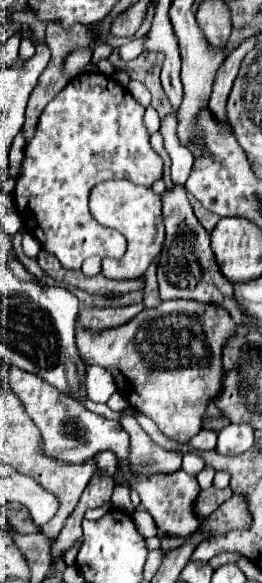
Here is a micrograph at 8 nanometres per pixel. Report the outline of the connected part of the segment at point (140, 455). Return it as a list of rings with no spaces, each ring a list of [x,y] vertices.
[[[123,415],[119,423],[131,437],[131,465],[137,473],[153,475],[153,473],[173,473],[181,469],[181,457],[155,445],[149,439],[149,435],[139,427],[133,415]]]

